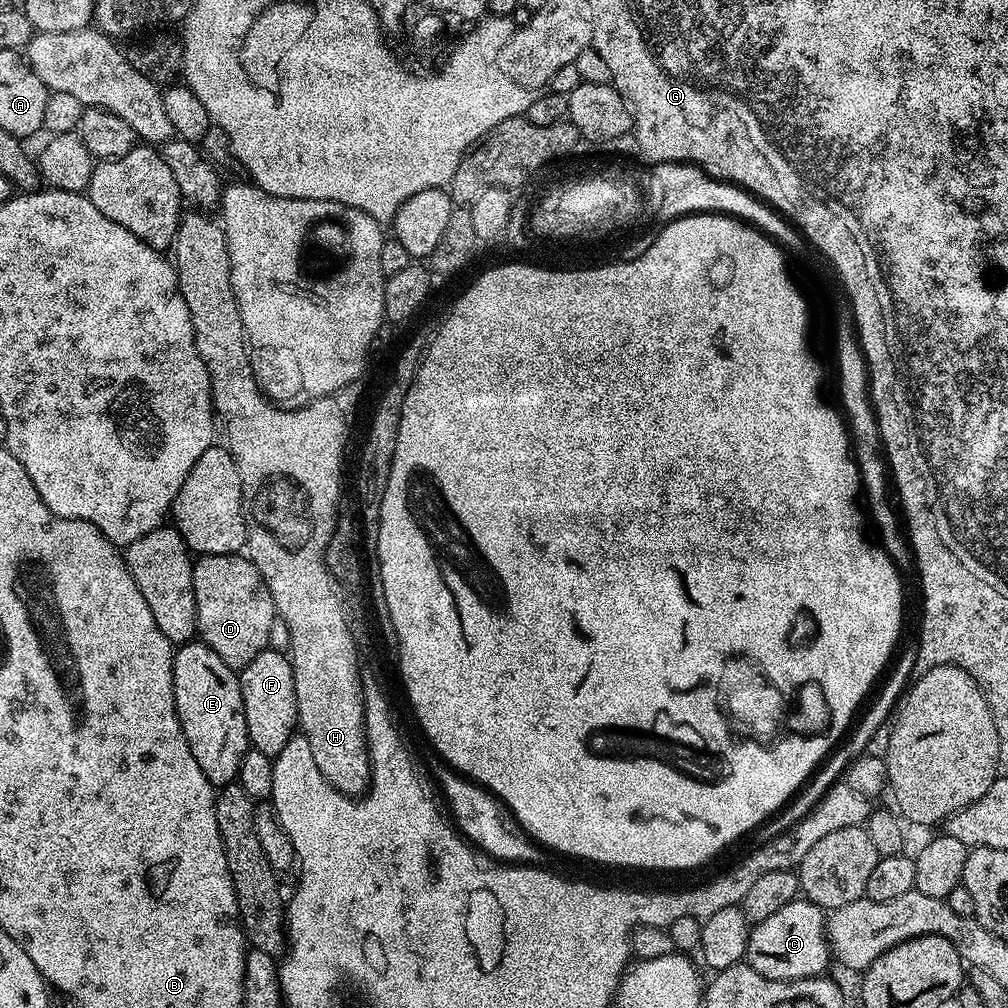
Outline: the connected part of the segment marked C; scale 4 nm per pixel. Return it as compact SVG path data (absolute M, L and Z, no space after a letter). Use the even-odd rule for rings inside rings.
M791 900L782 910L752 924L748 933L748 955L746 963L758 974L771 980L805 980L811 976L822 976L829 971L830 949L826 931L826 912L809 900Z

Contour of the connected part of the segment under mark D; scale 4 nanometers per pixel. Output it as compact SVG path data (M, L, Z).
M244 554L200 556L193 563L196 631L199 639L226 666L234 670L246 667L269 647L272 627L278 624L274 598L252 561Z

